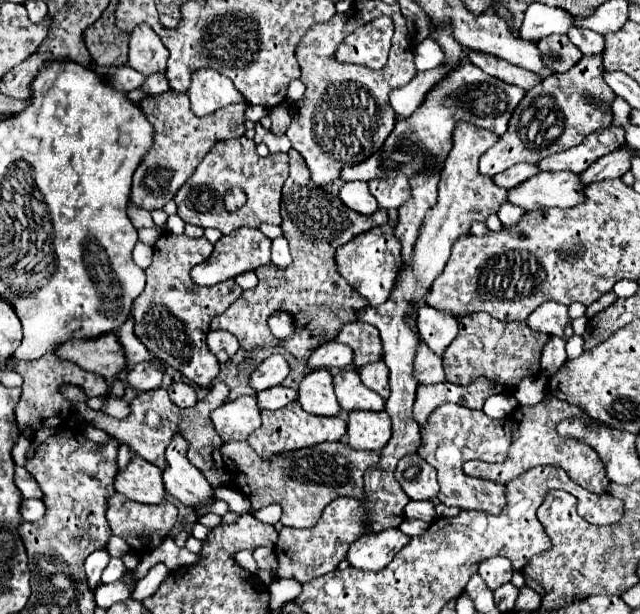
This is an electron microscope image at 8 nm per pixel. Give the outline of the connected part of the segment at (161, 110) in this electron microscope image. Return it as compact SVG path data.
M167 91L161 95L151 95L143 99L141 109L145 111L147 119L155 127L155 143L149 149L149 153L143 157L139 169L133 175L133 191L131 201L147 211L165 207L167 201L175 197L175 193L185 185L187 177L195 173L197 165L203 161L203 157L215 147L215 143L223 139L233 139L245 135L245 117L243 111L247 105L235 103L227 105L223 109L217 109L211 115L197 117L189 107L189 97L185 93Z

